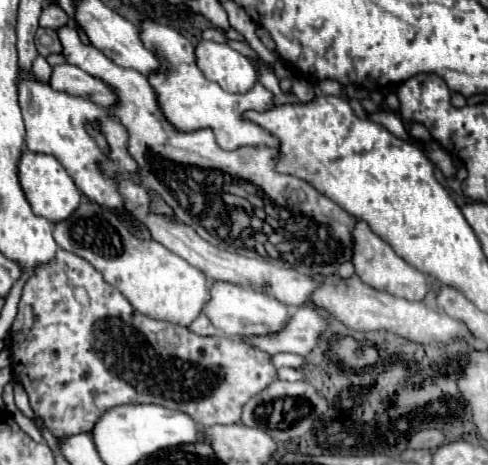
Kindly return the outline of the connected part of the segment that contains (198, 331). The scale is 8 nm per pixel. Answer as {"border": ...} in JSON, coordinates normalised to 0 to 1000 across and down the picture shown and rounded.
{"border":[[[408,677],[383,708],[400,720],[445,720],[445,708],[432,699],[432,690],[420,677]]]}

